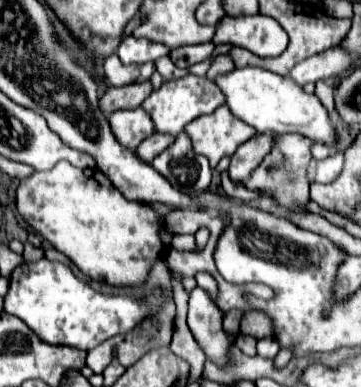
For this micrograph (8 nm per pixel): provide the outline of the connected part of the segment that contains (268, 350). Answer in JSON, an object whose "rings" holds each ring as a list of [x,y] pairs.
{"rings":[[[273,337],[259,339],[256,348],[259,356],[268,359],[274,359],[279,352],[279,346],[277,346],[277,342],[273,340]]]}

